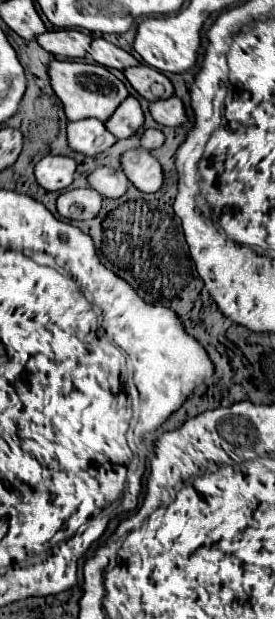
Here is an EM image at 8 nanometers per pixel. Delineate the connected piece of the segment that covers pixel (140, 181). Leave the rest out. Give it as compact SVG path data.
M141 147L129 149L119 159L121 169L127 173L127 181L143 193L155 193L163 185L163 171L159 161Z

